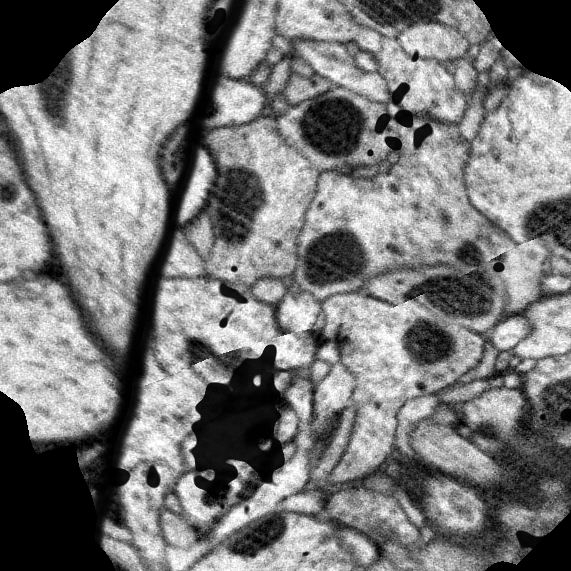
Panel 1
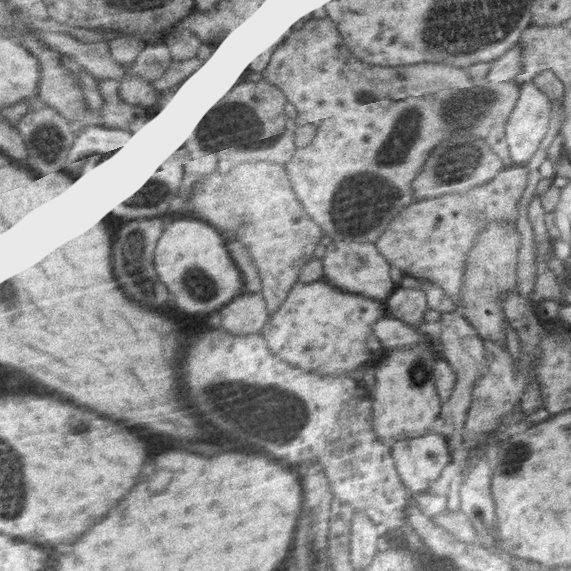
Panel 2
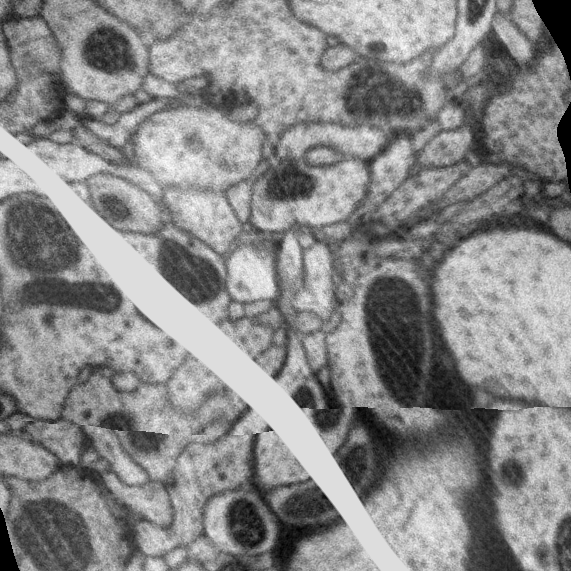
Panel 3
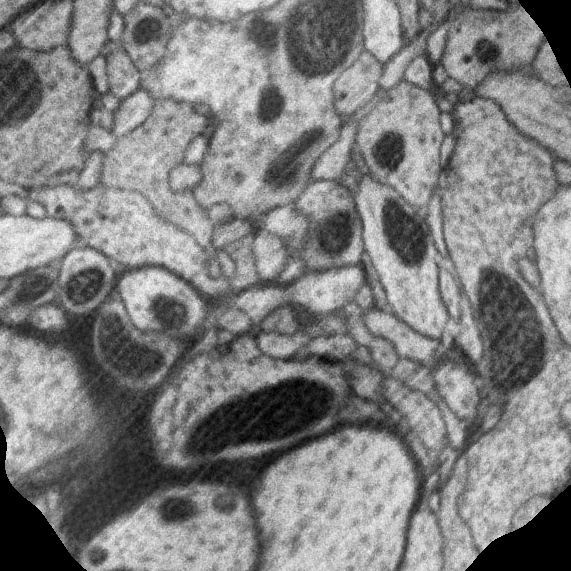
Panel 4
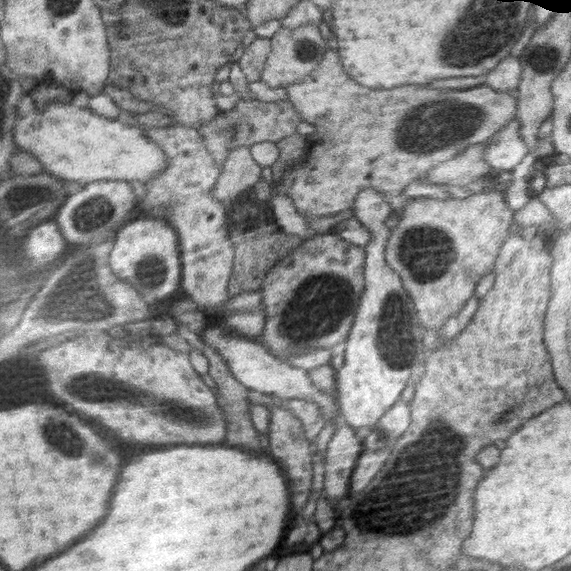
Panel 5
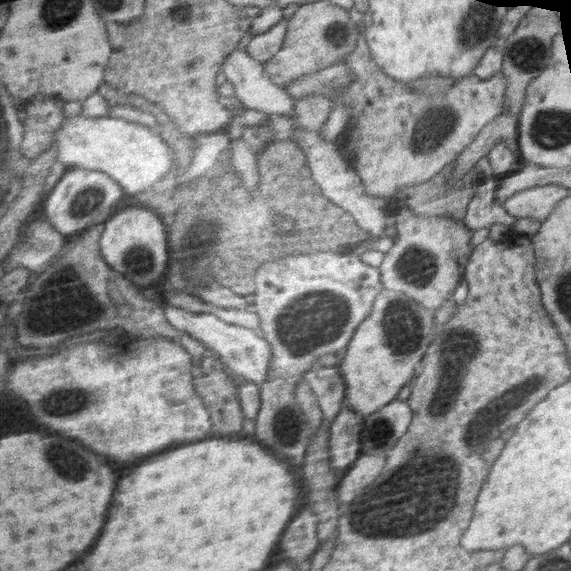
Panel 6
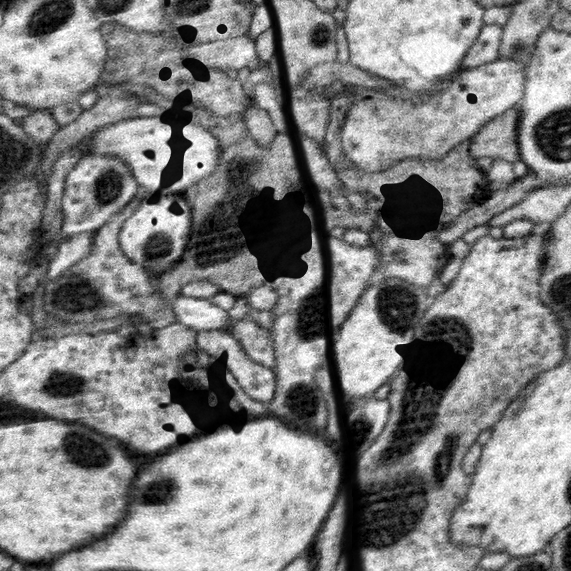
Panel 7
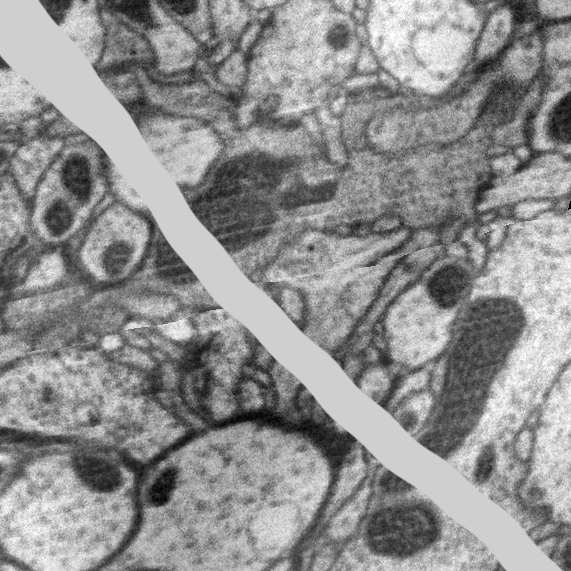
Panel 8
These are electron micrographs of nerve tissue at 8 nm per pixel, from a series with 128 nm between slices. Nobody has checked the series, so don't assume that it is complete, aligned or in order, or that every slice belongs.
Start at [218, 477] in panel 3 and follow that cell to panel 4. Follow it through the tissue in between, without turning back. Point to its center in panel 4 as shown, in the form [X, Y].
[124, 225]

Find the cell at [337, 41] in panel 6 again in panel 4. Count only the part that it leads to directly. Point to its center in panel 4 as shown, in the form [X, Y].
[145, 38]

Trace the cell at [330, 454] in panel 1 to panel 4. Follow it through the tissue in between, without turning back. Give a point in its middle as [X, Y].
[400, 139]

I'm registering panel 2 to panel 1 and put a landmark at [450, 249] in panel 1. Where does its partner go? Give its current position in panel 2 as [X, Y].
[420, 111]

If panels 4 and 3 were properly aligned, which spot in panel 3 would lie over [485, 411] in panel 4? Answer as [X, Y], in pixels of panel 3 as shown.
[455, 139]

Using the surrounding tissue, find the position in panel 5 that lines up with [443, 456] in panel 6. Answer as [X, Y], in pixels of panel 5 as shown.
[440, 463]

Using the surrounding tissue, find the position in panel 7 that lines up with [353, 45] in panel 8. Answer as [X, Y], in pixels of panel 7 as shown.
[339, 49]

